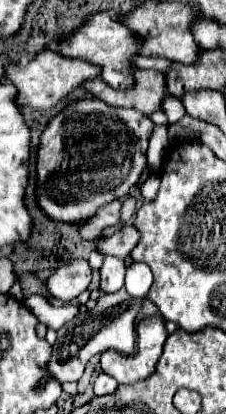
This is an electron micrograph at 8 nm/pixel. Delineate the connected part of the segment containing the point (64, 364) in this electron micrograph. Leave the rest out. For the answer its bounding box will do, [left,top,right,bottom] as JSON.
[48,289,144,381]

